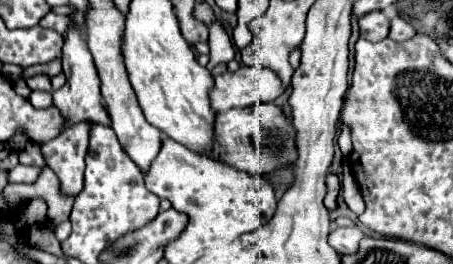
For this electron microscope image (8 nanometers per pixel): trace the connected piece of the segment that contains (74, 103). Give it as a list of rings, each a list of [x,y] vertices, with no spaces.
[[[71,22],[65,34],[65,44],[63,44],[63,74],[67,76],[67,82],[63,88],[53,92],[53,104],[63,112],[67,126],[77,124],[81,120],[89,120],[89,122],[99,122],[99,124],[107,124],[109,126],[109,116],[107,110],[103,108],[101,102],[101,92],[99,92],[99,76],[95,72],[95,64],[91,60],[91,52],[85,44],[83,34],[79,32],[79,28]]]

